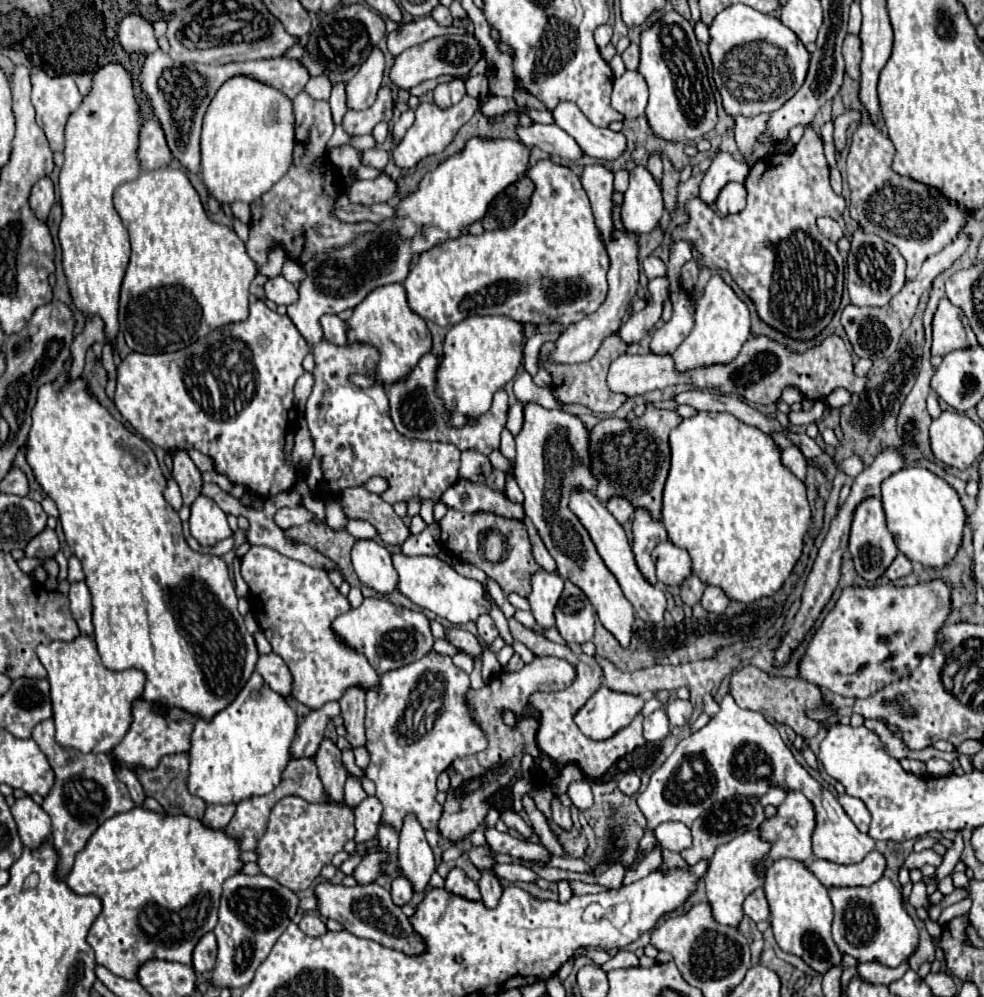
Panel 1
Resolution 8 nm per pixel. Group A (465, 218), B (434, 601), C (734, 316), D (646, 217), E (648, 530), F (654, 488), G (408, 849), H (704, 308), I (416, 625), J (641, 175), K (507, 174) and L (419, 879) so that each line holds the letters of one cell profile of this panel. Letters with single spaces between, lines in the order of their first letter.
A K
B
C H
D J
E
F
G L
I

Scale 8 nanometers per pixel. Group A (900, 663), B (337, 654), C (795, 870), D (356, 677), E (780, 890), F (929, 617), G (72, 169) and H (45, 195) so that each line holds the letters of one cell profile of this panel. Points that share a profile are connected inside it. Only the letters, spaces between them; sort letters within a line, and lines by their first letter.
A F
B D
C E
G
H

